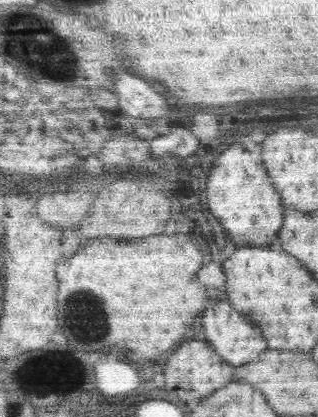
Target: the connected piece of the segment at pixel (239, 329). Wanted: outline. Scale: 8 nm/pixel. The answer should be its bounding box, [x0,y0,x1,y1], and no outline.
[201,298,269,367]

